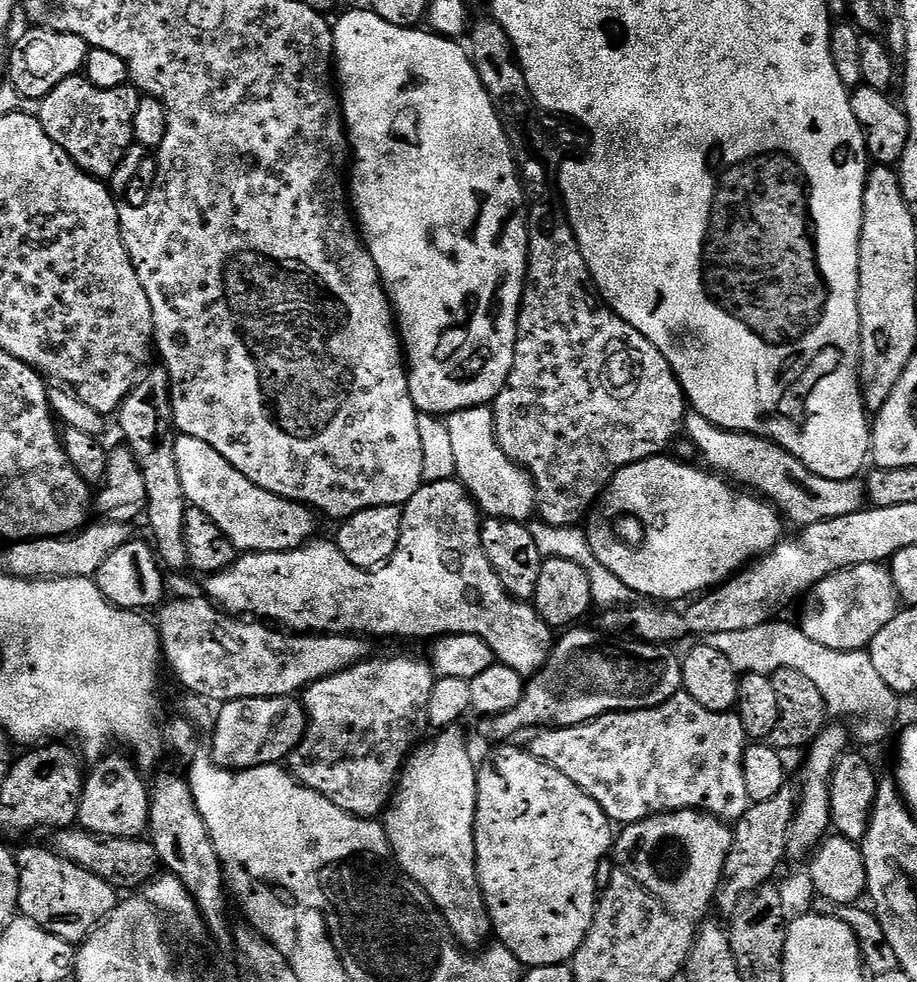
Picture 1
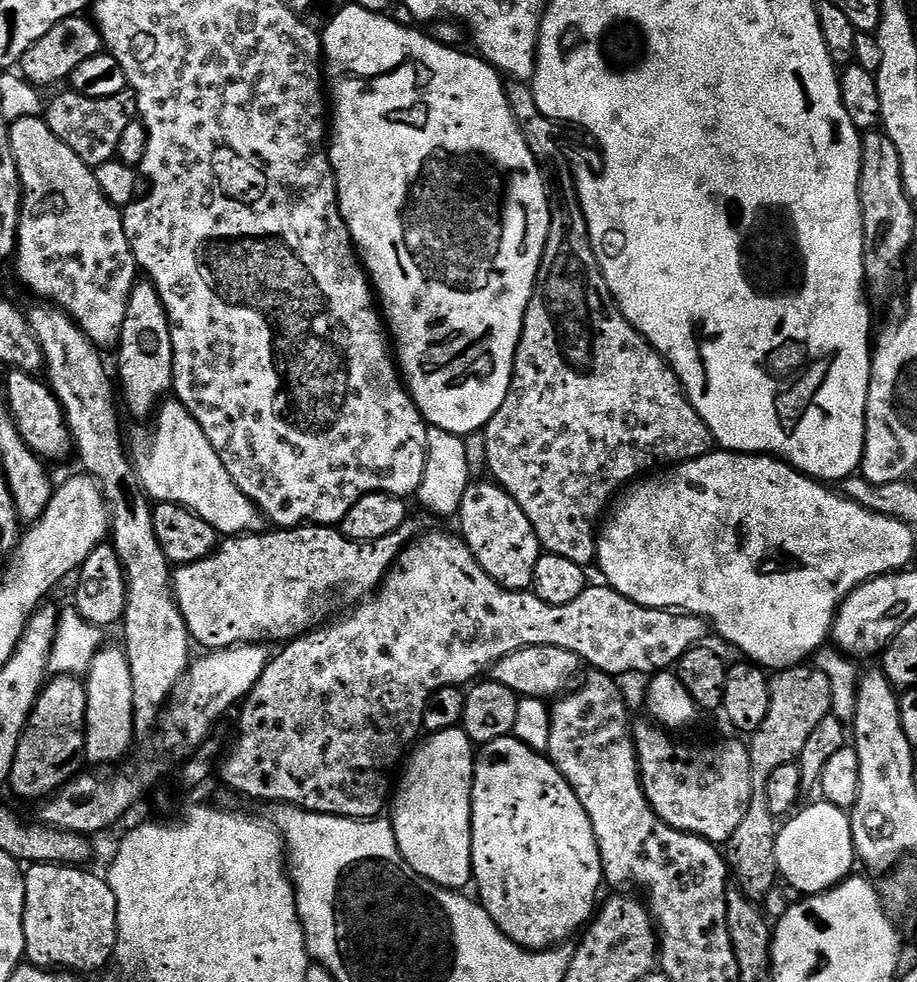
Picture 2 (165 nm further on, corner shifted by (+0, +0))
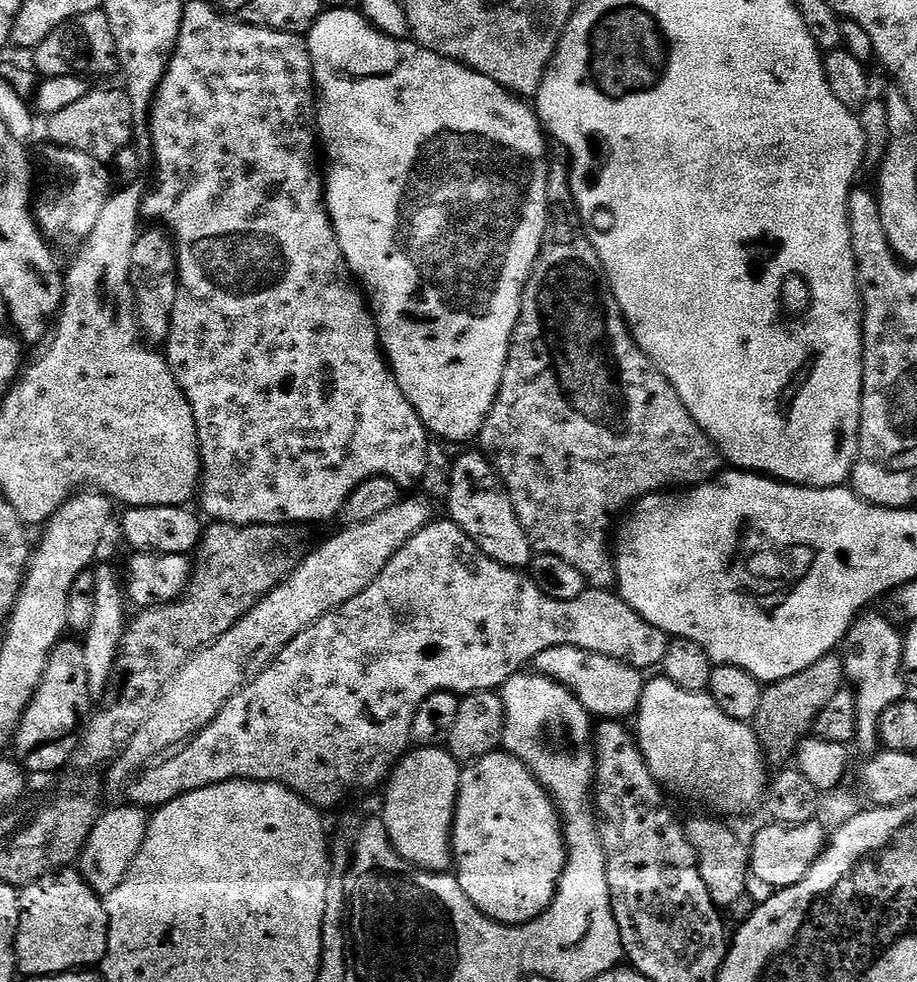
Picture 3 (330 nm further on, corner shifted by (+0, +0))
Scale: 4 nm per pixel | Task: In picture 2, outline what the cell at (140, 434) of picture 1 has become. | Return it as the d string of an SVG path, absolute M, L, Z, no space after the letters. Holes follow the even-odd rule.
M147 278L133 286L130 302L126 302L126 318L122 321L118 351L120 357L116 360L115 371L118 373L118 388L122 393L123 407L128 407L140 420L146 419L148 415L151 417L172 392L174 342L172 323L168 320L166 306L162 306L158 290Z

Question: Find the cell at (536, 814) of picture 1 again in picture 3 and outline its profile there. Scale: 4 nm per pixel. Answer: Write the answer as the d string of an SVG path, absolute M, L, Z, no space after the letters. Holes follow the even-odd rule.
M497 750L486 754L478 761L469 763L460 774L460 793L456 795L456 815L452 821L452 854L454 857L454 875L462 886L466 898L470 898L472 905L484 916L489 916L498 924L510 924L519 926L529 924L536 920L552 904L556 896L556 886L560 883L564 867L568 864L568 845L564 842L564 826L560 818L560 809L556 807L556 801L533 776L532 771L525 766L516 756L508 752Z

